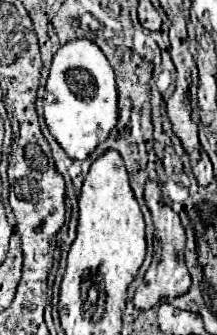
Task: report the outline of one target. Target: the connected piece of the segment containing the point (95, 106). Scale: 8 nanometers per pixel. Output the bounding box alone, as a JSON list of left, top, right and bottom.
[43,39,117,159]

